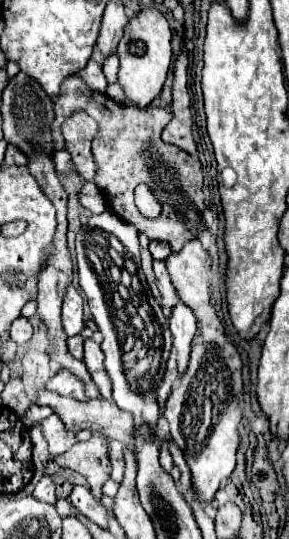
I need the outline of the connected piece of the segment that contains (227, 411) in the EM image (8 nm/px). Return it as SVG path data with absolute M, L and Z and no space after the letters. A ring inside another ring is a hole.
M198 240L186 242L180 252L172 252L164 262L180 302L184 302L198 320L198 332L192 340L190 366L176 382L166 402L164 416L168 418L170 434L190 468L192 490L196 492L198 500L212 502L220 482L226 480L236 466L236 448L240 442L238 424L244 408L242 360L236 348L228 342L224 326L216 316L216 308L210 302L208 252L202 248L202 244Z

